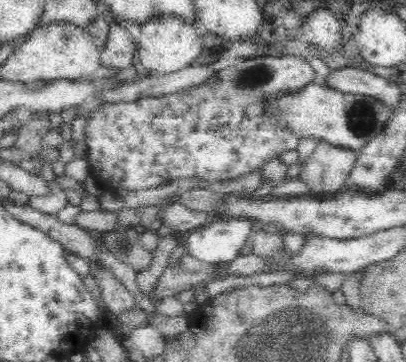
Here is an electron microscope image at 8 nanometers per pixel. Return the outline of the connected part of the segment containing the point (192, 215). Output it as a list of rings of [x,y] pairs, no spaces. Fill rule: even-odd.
[[[166,201],[163,205],[166,206],[166,210],[161,216],[164,218],[164,224],[175,229],[175,231],[190,232],[222,219],[217,212],[190,210],[181,203],[168,205]]]

